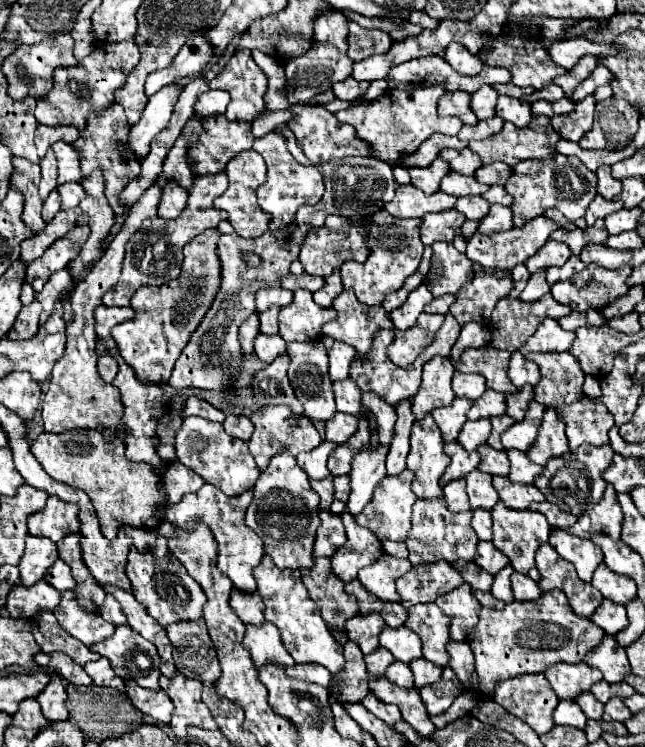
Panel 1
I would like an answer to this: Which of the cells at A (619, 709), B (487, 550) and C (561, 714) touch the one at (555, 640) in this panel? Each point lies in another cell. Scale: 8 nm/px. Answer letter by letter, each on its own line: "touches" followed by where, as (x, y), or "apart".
A: apart
B: apart
C: apart

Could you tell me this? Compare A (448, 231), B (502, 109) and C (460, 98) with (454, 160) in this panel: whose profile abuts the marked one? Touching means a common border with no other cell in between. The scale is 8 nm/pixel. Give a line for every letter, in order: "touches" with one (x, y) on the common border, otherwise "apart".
A: apart
B: apart
C: apart

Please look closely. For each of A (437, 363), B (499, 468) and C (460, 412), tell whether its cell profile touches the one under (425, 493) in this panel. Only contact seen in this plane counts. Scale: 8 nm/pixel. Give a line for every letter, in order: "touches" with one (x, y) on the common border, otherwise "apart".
A: touches (423, 418)
B: apart
C: touches (437, 427)

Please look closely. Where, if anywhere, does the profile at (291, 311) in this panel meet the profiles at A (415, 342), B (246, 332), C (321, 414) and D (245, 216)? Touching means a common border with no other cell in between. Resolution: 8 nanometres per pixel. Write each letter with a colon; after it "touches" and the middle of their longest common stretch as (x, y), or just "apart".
A: apart
B: apart
C: touches (304, 341)
D: apart

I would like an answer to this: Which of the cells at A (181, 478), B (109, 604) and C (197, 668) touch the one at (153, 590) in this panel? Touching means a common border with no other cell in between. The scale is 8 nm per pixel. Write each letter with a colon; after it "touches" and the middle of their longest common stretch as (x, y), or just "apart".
A: apart
B: apart
C: touches (183, 620)

